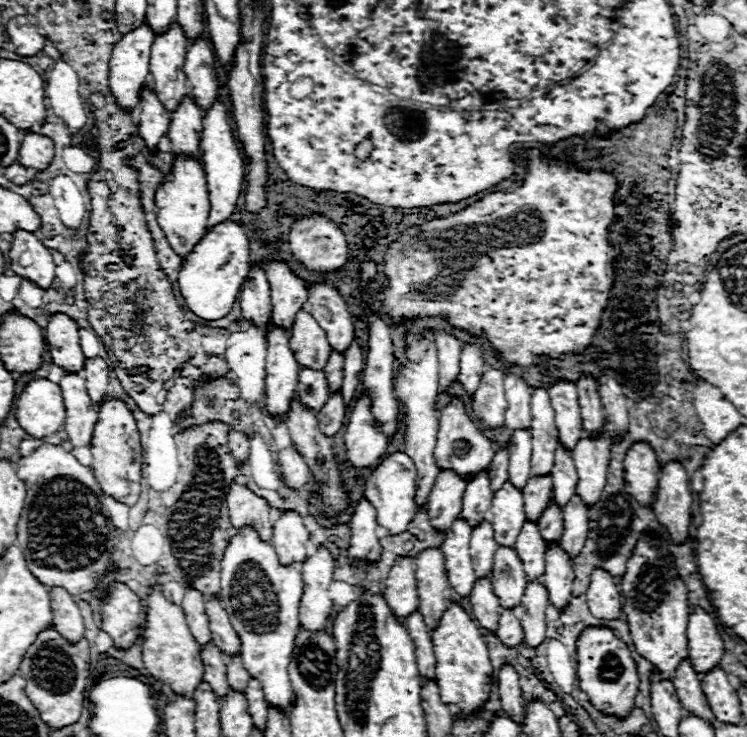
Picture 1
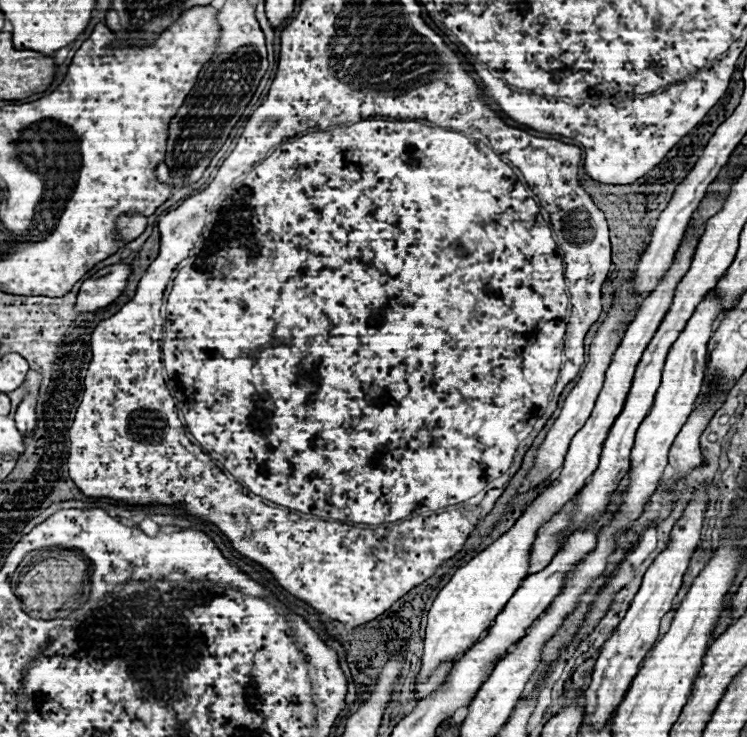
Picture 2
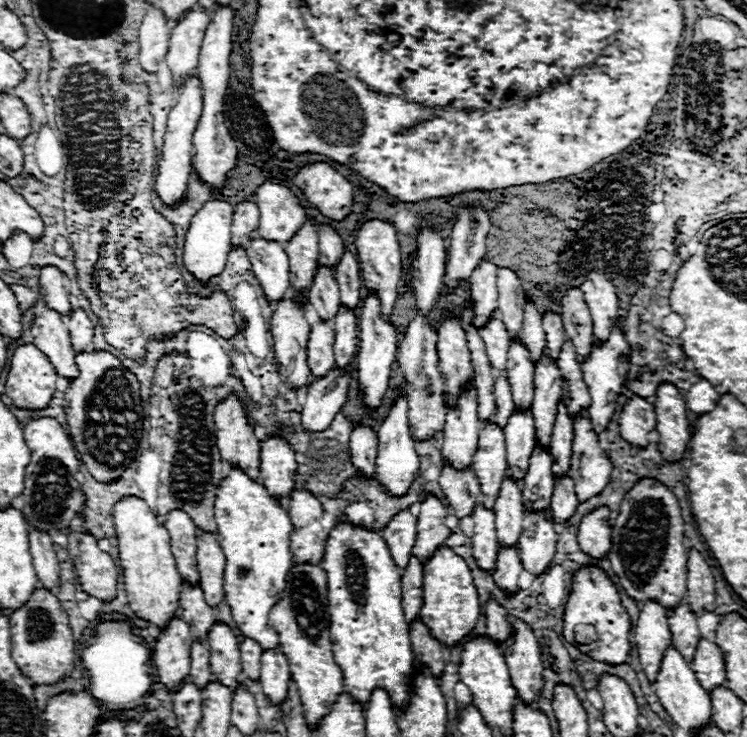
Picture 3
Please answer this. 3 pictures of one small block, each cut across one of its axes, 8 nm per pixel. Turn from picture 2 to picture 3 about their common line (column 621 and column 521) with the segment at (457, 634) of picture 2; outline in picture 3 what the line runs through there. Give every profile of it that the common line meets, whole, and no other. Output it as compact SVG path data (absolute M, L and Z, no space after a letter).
M522 342L510 344L506 378L512 390L516 410L528 410L534 398L534 364L528 360L528 350Z

